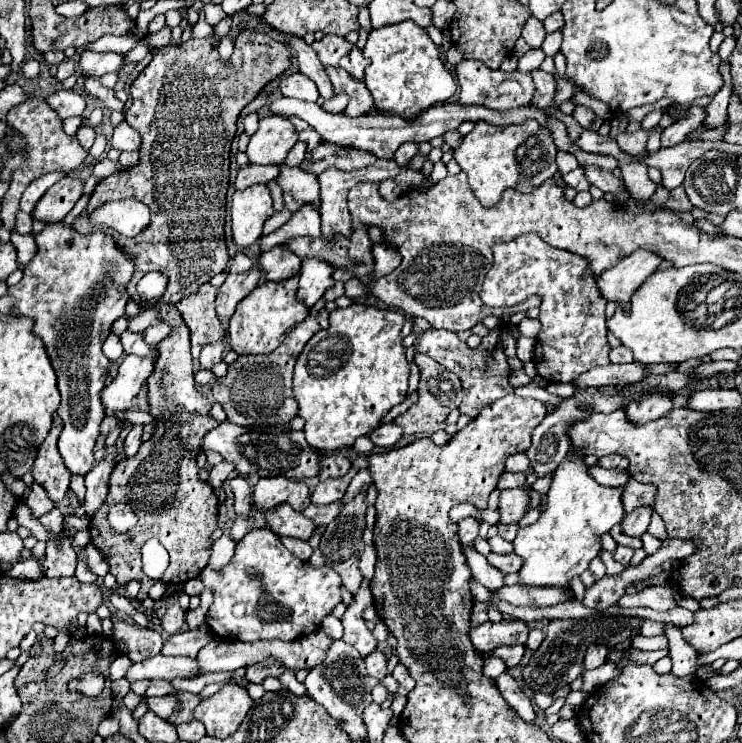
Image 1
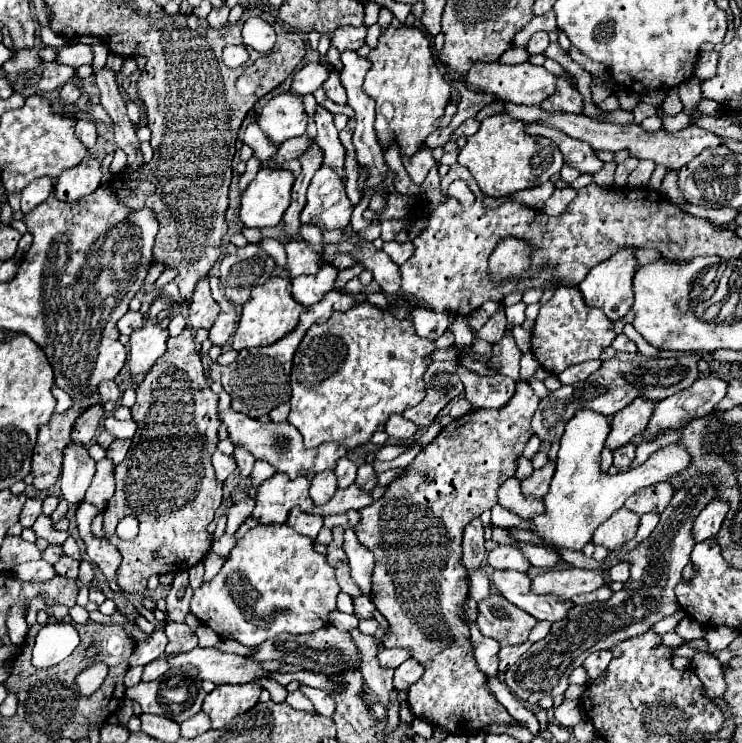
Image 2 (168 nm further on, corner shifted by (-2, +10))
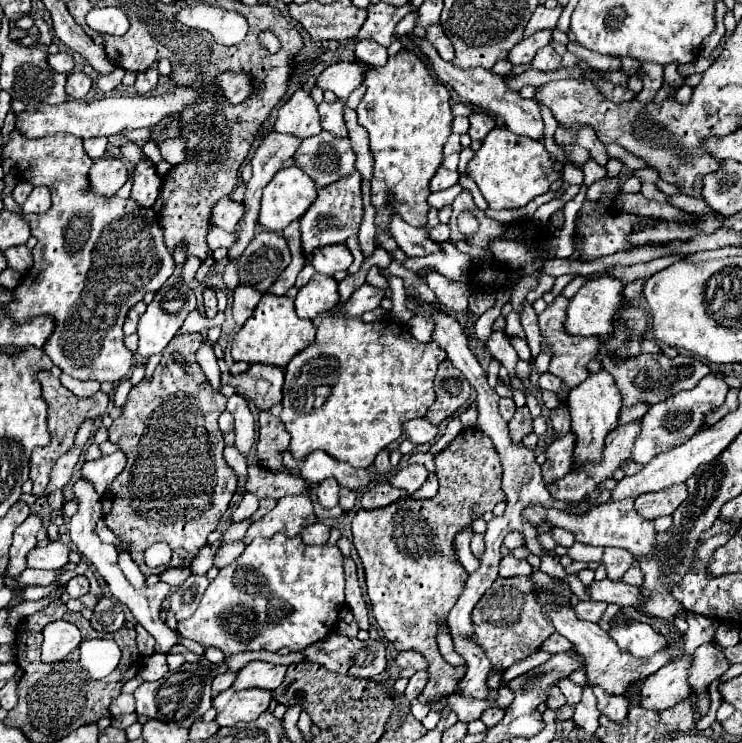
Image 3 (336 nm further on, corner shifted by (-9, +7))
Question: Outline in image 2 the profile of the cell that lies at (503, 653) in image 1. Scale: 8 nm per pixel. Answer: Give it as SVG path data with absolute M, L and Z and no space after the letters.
M530 641L524 643L524 645L516 645L516 647L502 647L500 649L500 665L498 665L498 671L504 673L508 667L512 667L528 649L530 649Z

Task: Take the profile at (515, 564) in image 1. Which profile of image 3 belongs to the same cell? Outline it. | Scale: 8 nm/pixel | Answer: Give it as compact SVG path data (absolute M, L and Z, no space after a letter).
M511 554L501 558L499 564L499 576L501 578L513 578L513 576L529 576L533 572L531 564L527 560L517 560Z

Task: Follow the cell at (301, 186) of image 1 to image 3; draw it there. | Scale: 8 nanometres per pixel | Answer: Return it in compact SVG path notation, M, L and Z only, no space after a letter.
M353 172L351 176L345 176L343 180L337 180L337 184L329 184L327 188L319 188L317 192L319 192L319 196L317 196L315 204L301 218L301 240L303 240L303 252L307 256L319 246L341 244L349 236L357 234L361 216L363 216L361 174L359 172Z

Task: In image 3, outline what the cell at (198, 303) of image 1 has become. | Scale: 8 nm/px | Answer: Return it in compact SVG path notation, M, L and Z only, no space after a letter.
M213 288L203 290L203 306L205 306L205 316L215 318L217 314L217 294Z

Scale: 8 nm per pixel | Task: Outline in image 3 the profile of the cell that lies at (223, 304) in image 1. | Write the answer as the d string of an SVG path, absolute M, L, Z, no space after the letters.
M259 232L255 240L247 246L243 256L235 260L239 282L251 284L257 292L267 292L271 284L289 266L291 254L287 242L277 232Z

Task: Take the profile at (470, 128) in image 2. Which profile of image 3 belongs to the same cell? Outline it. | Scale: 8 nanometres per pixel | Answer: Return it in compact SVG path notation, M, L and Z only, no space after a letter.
M473 112L469 116L469 122L471 122L471 128L469 128L471 140L483 140L497 126L495 120L489 114L483 114L483 112Z

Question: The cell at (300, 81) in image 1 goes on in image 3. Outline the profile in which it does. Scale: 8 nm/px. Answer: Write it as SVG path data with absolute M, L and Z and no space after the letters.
M335 62L315 78L315 86L323 90L333 90L339 100L347 100L347 96L363 80L361 72L363 68L357 62Z

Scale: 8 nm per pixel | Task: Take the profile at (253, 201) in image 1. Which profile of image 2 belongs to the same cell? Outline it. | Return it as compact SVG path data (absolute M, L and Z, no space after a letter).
M260 169L240 201L240 221L246 227L274 227L290 205L294 175L288 169Z

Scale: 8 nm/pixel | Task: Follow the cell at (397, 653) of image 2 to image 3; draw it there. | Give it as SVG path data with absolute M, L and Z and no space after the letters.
M407 650L407 652L399 652L395 656L395 662L399 668L413 668L413 670L427 670L427 660L415 652L415 650Z

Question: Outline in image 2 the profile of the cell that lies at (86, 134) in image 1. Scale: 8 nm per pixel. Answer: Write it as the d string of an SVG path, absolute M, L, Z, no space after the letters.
M80 119L80 121L76 123L76 137L84 143L86 149L92 149L94 143L96 143L96 137L98 137L98 133L96 133L96 123L86 121L86 119Z

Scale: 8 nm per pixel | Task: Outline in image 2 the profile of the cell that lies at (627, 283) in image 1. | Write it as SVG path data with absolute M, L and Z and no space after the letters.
M622 249L622 251L618 251L610 259L602 261L594 269L590 269L586 279L578 285L578 289L580 289L582 297L584 297L584 303L590 305L590 307L602 309L604 315L610 321L622 319L630 311L630 307L634 303L634 295L630 291L632 289L632 277L634 277L634 271L636 271L636 265L638 265L636 259L634 259L634 251L636 249Z

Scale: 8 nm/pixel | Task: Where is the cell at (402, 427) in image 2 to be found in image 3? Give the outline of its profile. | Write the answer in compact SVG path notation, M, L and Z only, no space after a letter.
M415 418L415 420L411 420L409 424L405 424L403 426L403 432L407 434L407 438L411 440L411 442L415 442L415 444L429 444L429 442L433 442L435 438L437 438L437 426L433 426L431 422L427 422L425 418Z

